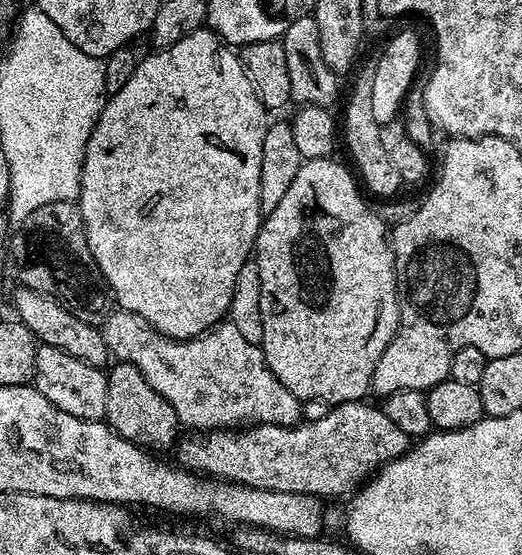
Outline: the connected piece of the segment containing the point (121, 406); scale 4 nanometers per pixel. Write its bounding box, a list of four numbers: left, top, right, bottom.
[104,362,181,450]

